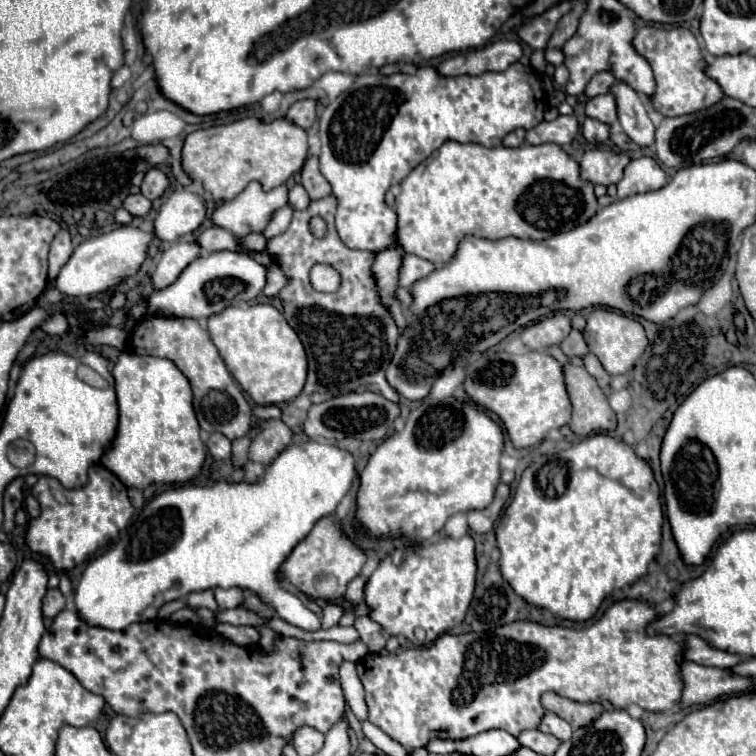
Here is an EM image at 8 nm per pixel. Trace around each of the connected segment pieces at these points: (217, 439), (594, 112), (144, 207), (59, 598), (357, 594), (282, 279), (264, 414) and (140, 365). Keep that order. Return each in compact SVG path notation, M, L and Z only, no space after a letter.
M212 432L210 438L208 438L208 442L206 442L206 446L208 446L212 458L216 458L216 460L228 460L228 458L230 458L232 442L230 442L224 434Z
M600 94L596 98L590 98L586 104L586 116L600 120L604 124L614 124L618 120L614 96L612 94Z
M128 194L124 198L124 208L132 214L132 216L146 216L152 208L152 202L142 196L142 194Z
M50 588L42 600L42 614L46 618L54 618L62 608L66 606L66 600L58 588Z
M354 578L354 580L348 584L344 598L346 598L350 604L358 604L358 602L364 598L364 584L366 584L366 578Z
M270 264L268 268L268 284L264 288L266 296L276 296L288 284L288 276L280 270L278 264Z
M275 405L254 406L254 418L258 420L280 419L281 410Z
M128 352L114 362L112 376L116 380L118 428L100 462L128 488L138 490L150 484L186 484L196 478L206 460L206 446L200 440L188 378L166 358Z

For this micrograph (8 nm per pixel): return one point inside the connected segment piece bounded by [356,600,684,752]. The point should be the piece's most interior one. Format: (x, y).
(463, 684)

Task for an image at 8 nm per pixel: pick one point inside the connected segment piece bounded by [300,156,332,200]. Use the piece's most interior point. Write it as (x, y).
(316, 185)

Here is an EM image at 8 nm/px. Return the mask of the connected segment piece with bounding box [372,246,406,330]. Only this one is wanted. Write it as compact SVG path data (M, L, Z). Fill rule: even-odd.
M388 248L376 254L374 264L372 264L372 276L376 278L376 288L380 294L380 302L384 302L384 306L388 306L396 326L400 330L406 328L406 316L398 304L398 300L394 298L394 290L398 286L398 270L400 270L400 258L402 258L402 250L400 248Z

